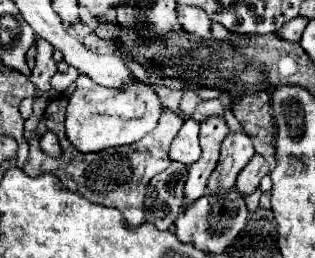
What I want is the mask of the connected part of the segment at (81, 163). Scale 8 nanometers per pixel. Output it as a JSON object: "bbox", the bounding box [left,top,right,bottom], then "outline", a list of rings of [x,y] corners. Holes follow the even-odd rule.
{"bbox":[22,96,184,226],"outline":[[[58,96],[48,104],[48,108],[44,112],[44,120],[40,120],[36,130],[34,130],[36,136],[28,140],[30,154],[28,154],[28,160],[26,160],[22,170],[28,176],[40,176],[44,172],[50,172],[68,190],[78,192],[86,200],[100,204],[100,206],[112,206],[112,208],[120,210],[124,220],[130,226],[142,224],[144,222],[144,190],[146,190],[146,184],[150,182],[152,176],[156,176],[158,172],[168,168],[168,164],[170,164],[168,148],[170,148],[174,136],[178,134],[180,126],[184,124],[182,116],[178,112],[164,110],[154,132],[150,132],[150,136],[144,136],[138,144],[130,144],[126,148],[108,148],[104,152],[94,152],[94,154],[82,154],[82,152],[76,152],[76,148],[66,140],[66,134],[64,134],[64,112],[66,112],[66,108],[62,108],[62,106],[66,106],[66,104],[68,104],[66,96]],[[46,130],[50,130],[58,136],[58,142],[62,146],[60,158],[46,156],[42,152],[40,138],[46,134]]]}

